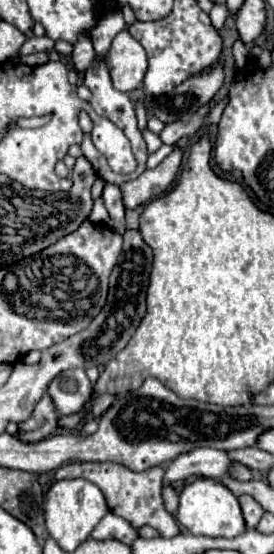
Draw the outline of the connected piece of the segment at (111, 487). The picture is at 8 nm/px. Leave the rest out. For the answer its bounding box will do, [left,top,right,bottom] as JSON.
[56,461,180,537]

